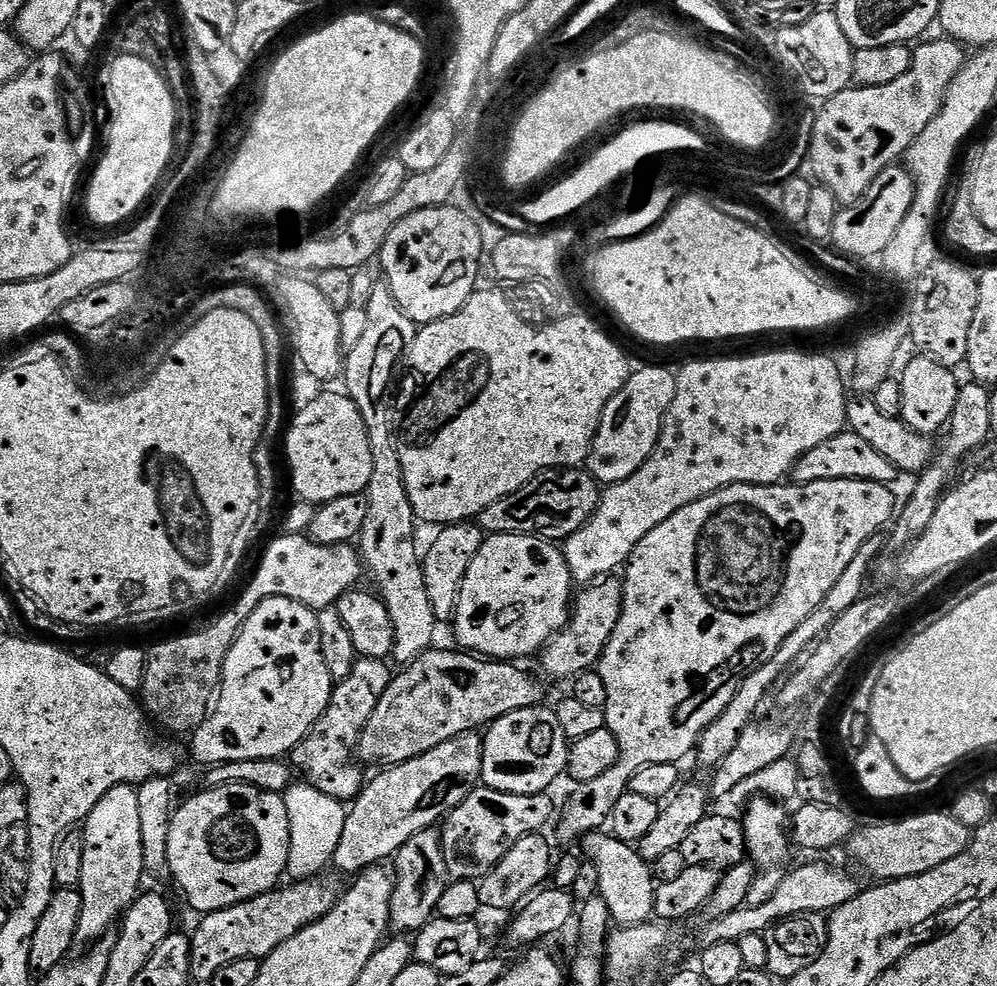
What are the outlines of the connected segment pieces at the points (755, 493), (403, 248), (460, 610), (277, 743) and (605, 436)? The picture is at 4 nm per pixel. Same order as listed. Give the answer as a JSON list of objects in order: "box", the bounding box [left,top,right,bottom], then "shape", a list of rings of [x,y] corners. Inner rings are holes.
[{"box":[558,480,898,844],"shape":[[[835,480],[809,484],[731,484],[698,502],[690,502],[690,506],[682,506],[682,510],[670,514],[666,522],[654,526],[654,530],[650,530],[650,534],[646,534],[646,538],[638,542],[622,572],[622,614],[614,626],[610,642],[598,665],[602,682],[606,682],[604,722],[618,742],[618,762],[614,762],[614,766],[610,766],[606,774],[573,787],[572,797],[565,802],[564,808],[562,804],[562,811],[558,816],[562,843],[572,844],[575,840],[577,843],[583,841],[591,832],[601,831],[611,821],[614,805],[624,792],[629,791],[634,774],[638,774],[638,770],[655,764],[679,765],[680,760],[686,759],[687,756],[689,759],[695,753],[700,743],[700,735],[715,722],[722,710],[726,710],[726,706],[730,706],[730,698],[734,698],[744,679],[758,666],[762,666],[762,662],[770,662],[774,654],[778,654],[778,646],[782,646],[782,642],[786,642],[786,638],[790,638],[790,634],[794,634],[794,630],[798,630],[798,626],[802,626],[802,622],[806,622],[806,618],[810,618],[810,614],[818,610],[818,602],[822,602],[822,598],[826,598],[826,594],[834,590],[834,582],[838,582],[838,578],[845,573],[846,566],[850,566],[854,554],[862,550],[862,546],[871,536],[881,531],[879,528],[887,529],[893,523],[898,504],[896,508],[896,496],[892,491],[889,485],[873,480]]]},{"box":[378,206,483,326],"shape":[[[451,206],[418,210],[410,214],[410,218],[402,218],[394,230],[390,230],[390,238],[382,246],[378,257],[378,265],[384,271],[383,283],[394,294],[394,302],[416,325],[423,326],[430,322],[438,322],[458,310],[477,291],[476,279],[480,276],[482,263],[480,254],[483,250],[482,238],[478,226],[466,218],[462,211]]]},{"box":[454,534,574,662],"shape":[[[522,534],[489,535],[482,550],[474,554],[466,578],[462,578],[454,617],[456,640],[460,643],[457,645],[469,653],[493,660],[520,662],[523,656],[535,657],[556,633],[564,629],[573,600],[574,581],[568,563],[553,541]]]},{"box":[191,596,333,766],"shape":[[[285,596],[266,598],[254,614],[246,618],[234,646],[230,646],[230,654],[226,654],[224,677],[220,679],[214,707],[200,727],[191,733],[192,756],[203,766],[219,766],[250,758],[274,760],[287,757],[296,744],[304,740],[318,718],[322,718],[333,687],[330,670],[326,670],[326,662],[322,662],[316,612]]]},{"box":[586,368,676,486],"shape":[[[640,368],[637,372],[635,369],[629,375],[626,386],[622,386],[622,390],[618,390],[618,394],[614,394],[614,398],[610,398],[610,402],[600,419],[596,436],[592,440],[592,451],[588,454],[586,468],[593,479],[604,486],[620,484],[626,478],[630,478],[630,474],[634,474],[648,461],[650,454],[656,449],[656,443],[662,430],[662,422],[670,410],[670,402],[674,402],[675,393],[676,372],[673,369]]]}]

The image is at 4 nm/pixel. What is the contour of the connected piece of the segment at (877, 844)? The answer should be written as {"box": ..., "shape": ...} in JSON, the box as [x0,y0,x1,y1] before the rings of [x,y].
{"box":[846,811,970,882],"shape":[[[951,811],[924,812],[921,816],[908,816],[905,820],[892,820],[889,824],[876,824],[873,828],[857,831],[846,845],[848,856],[868,876],[873,876],[873,881],[887,882],[901,880],[907,876],[926,874],[926,870],[934,870],[942,866],[942,862],[950,862],[950,858],[958,858],[968,849],[970,843],[970,830],[952,816]]]}

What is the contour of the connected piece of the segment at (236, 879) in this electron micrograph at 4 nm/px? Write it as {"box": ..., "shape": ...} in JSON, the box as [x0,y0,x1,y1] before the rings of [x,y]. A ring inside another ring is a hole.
{"box":[168,784,290,913],"shape":[[[223,784],[220,788],[204,788],[197,796],[192,796],[184,805],[177,807],[172,814],[172,825],[170,826],[170,842],[168,843],[168,861],[172,871],[171,879],[176,880],[178,887],[184,891],[184,896],[188,899],[188,904],[192,908],[197,908],[197,913],[217,912],[223,908],[229,908],[235,904],[240,904],[244,900],[249,900],[255,896],[263,896],[264,893],[273,891],[281,883],[288,867],[288,855],[290,854],[290,818],[286,814],[286,802],[283,795],[278,792],[267,792],[258,790],[254,786],[245,784]]]}

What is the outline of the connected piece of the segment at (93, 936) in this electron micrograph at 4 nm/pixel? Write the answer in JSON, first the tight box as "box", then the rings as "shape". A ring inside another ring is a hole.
{"box":[76,784,145,945],"shape":[[[119,784],[106,794],[90,810],[87,820],[83,821],[84,849],[82,850],[82,878],[78,885],[80,894],[80,917],[76,931],[76,944],[91,945],[109,931],[108,928],[123,917],[141,891],[140,879],[145,879],[144,863],[142,862],[142,826],[138,815],[138,794],[136,788],[130,784]]]}

